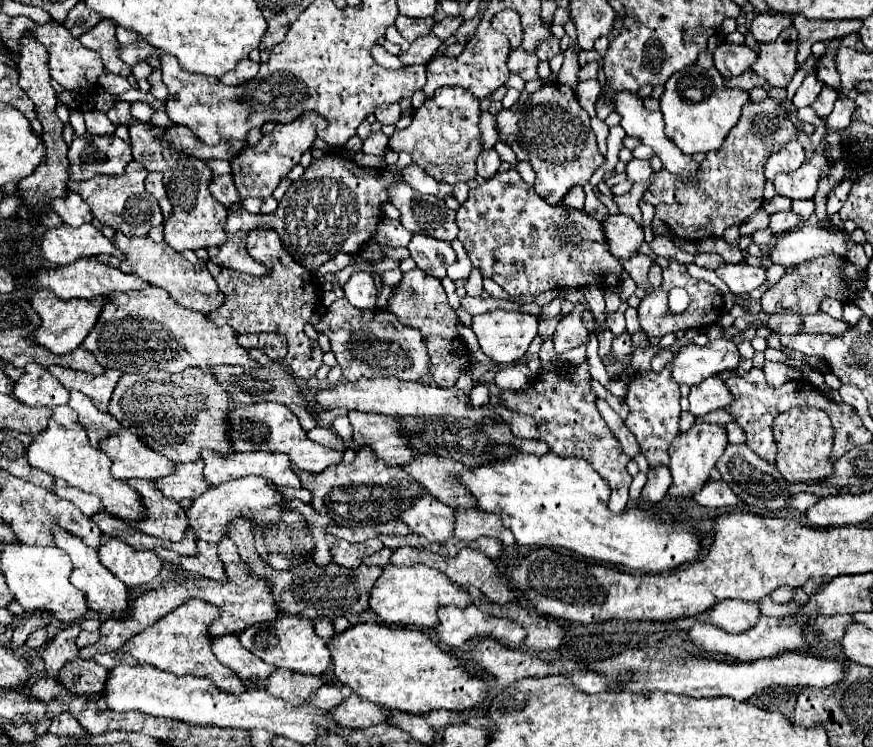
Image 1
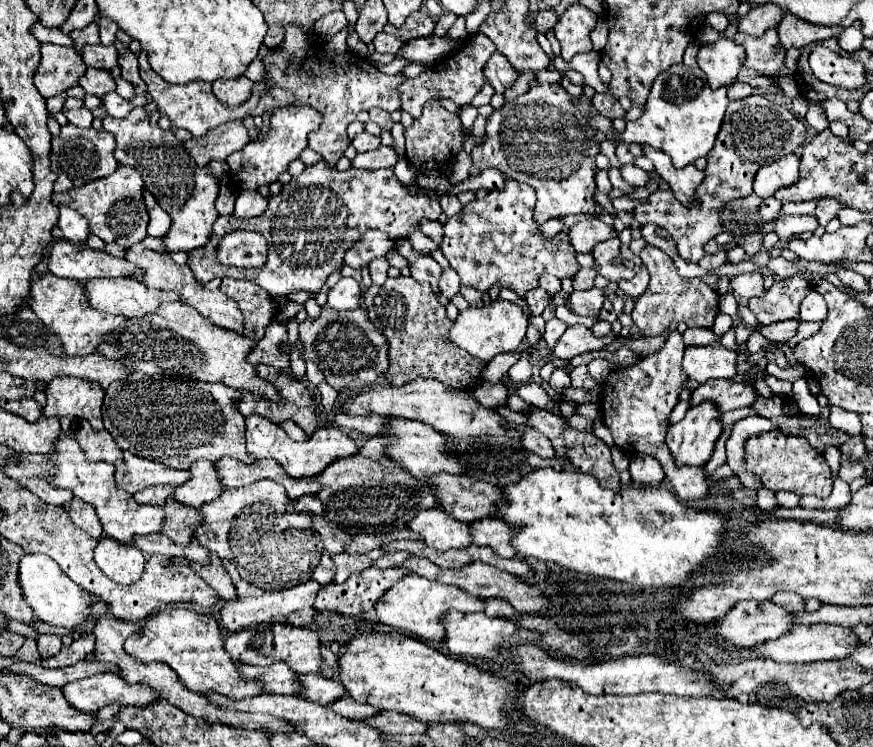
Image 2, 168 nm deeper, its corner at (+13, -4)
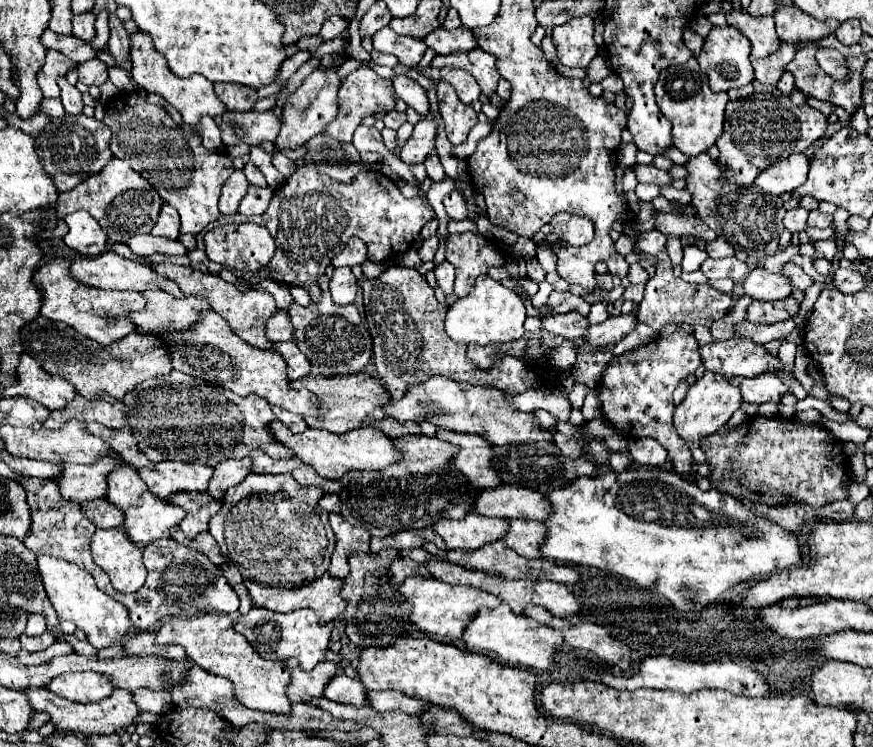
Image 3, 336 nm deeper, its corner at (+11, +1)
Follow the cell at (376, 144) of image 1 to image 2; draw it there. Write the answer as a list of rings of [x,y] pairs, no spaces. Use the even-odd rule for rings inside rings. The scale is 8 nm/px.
[[[362,132],[358,134],[354,140],[352,140],[352,146],[358,150],[358,152],[370,152],[370,150],[376,150],[380,146],[380,138],[378,136],[372,136],[368,132]]]

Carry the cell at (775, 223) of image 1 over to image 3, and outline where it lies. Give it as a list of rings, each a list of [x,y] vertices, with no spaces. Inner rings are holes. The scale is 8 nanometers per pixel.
[[[802,207],[786,211],[786,215],[784,215],[784,227],[790,233],[800,233],[802,229],[806,229],[806,219],[808,219],[808,211],[802,209]]]

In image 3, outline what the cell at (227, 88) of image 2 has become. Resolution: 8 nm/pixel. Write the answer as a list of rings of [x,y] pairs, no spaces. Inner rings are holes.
[[[214,83],[214,91],[228,111],[250,111],[258,99],[258,91],[254,87],[238,83]]]

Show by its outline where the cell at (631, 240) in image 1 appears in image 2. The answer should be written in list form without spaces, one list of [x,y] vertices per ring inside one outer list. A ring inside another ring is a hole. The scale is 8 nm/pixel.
[[[594,218],[594,220],[584,220],[584,222],[578,222],[570,228],[568,232],[570,236],[570,244],[574,246],[576,252],[584,252],[584,254],[590,254],[592,248],[598,244],[598,242],[604,242],[608,238],[614,236],[614,230],[608,228],[602,220]]]

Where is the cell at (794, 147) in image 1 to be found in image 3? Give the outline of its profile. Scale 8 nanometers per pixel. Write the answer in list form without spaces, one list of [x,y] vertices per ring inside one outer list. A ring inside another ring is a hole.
[[[794,153],[788,159],[768,167],[768,171],[762,171],[756,177],[756,185],[770,193],[770,195],[782,195],[792,193],[796,187],[800,187],[808,175],[808,157],[804,153]]]

